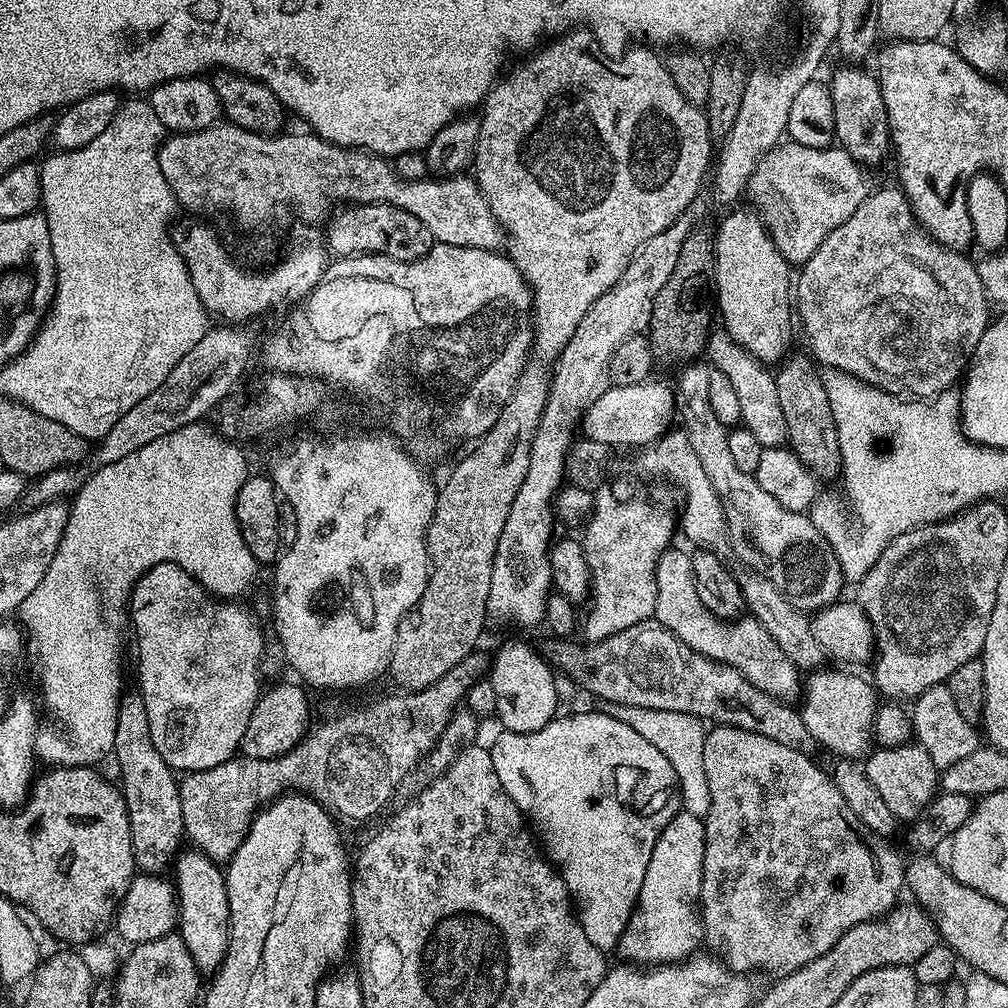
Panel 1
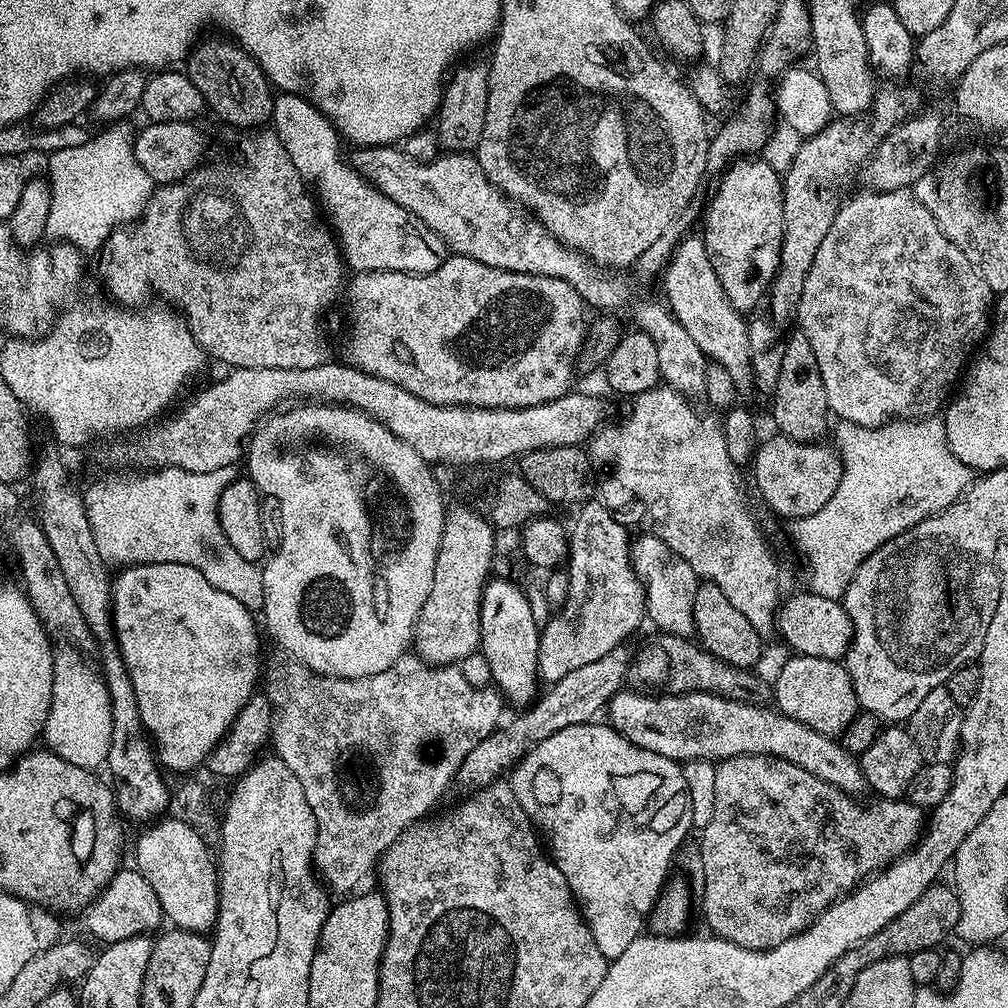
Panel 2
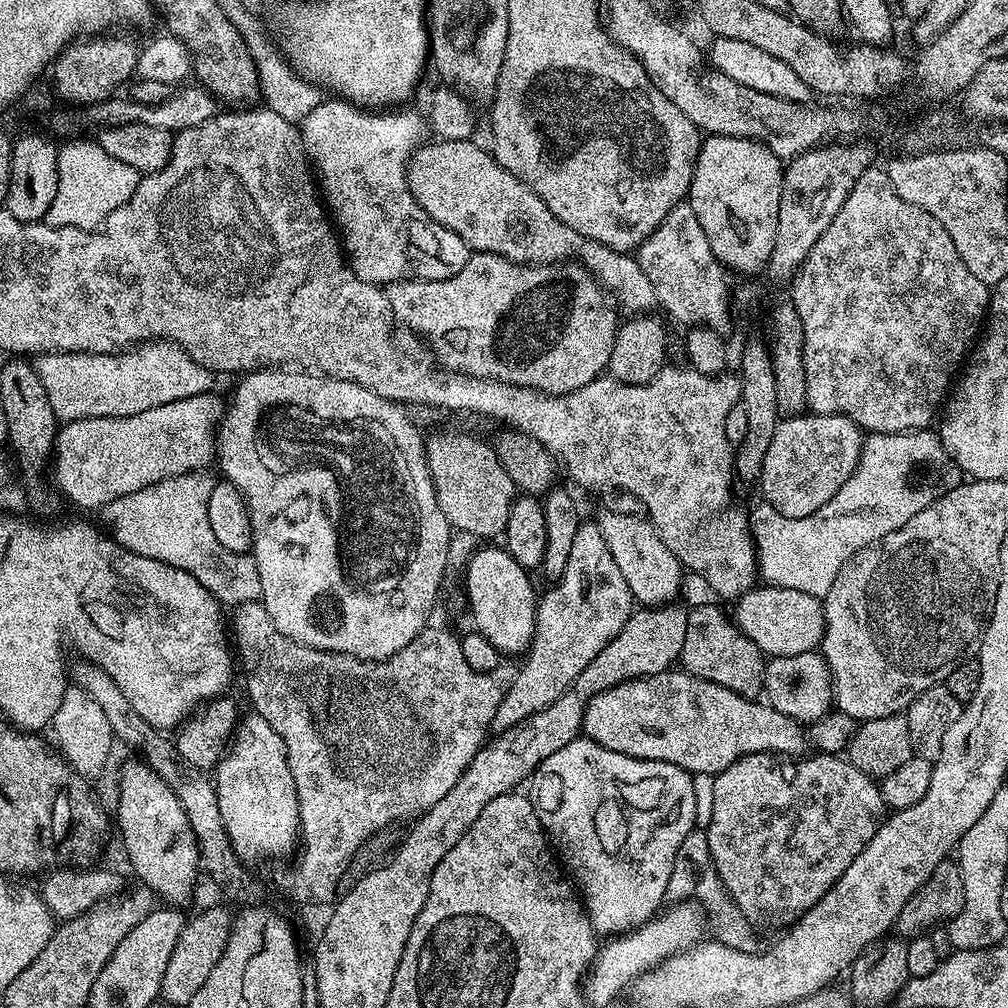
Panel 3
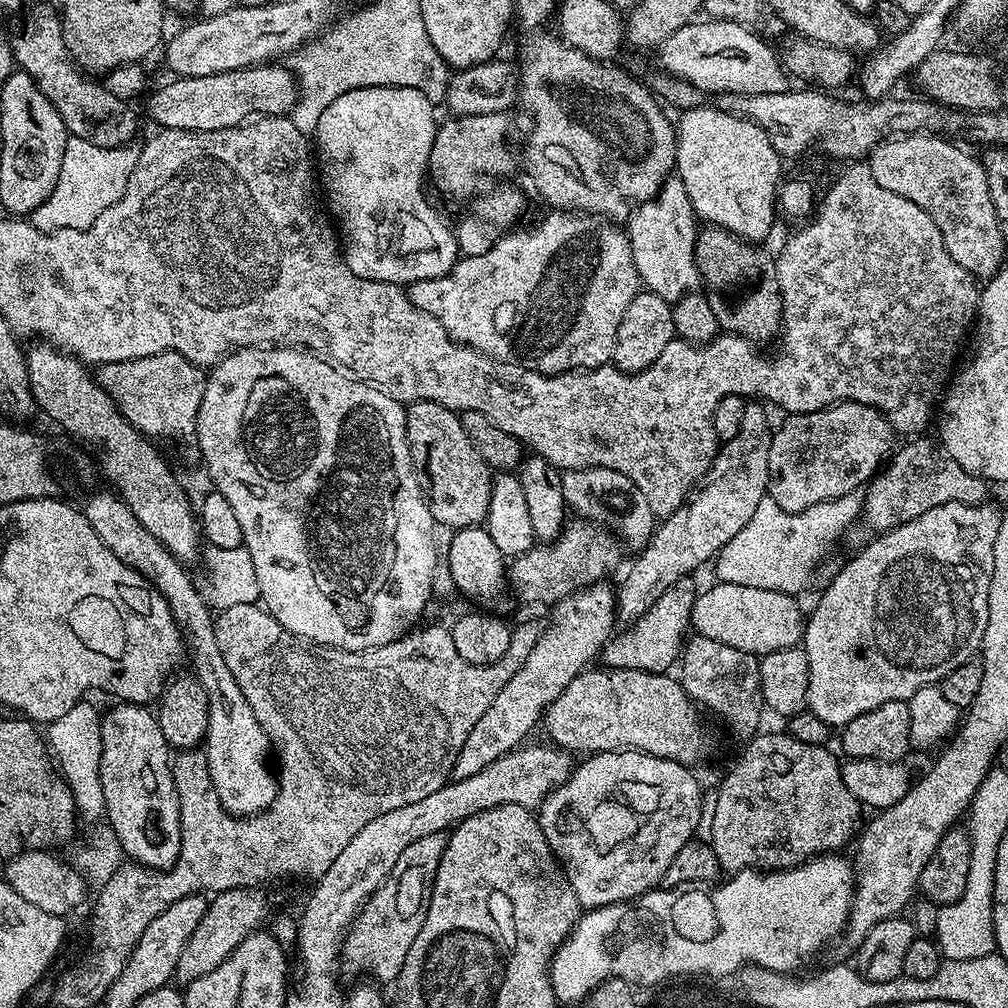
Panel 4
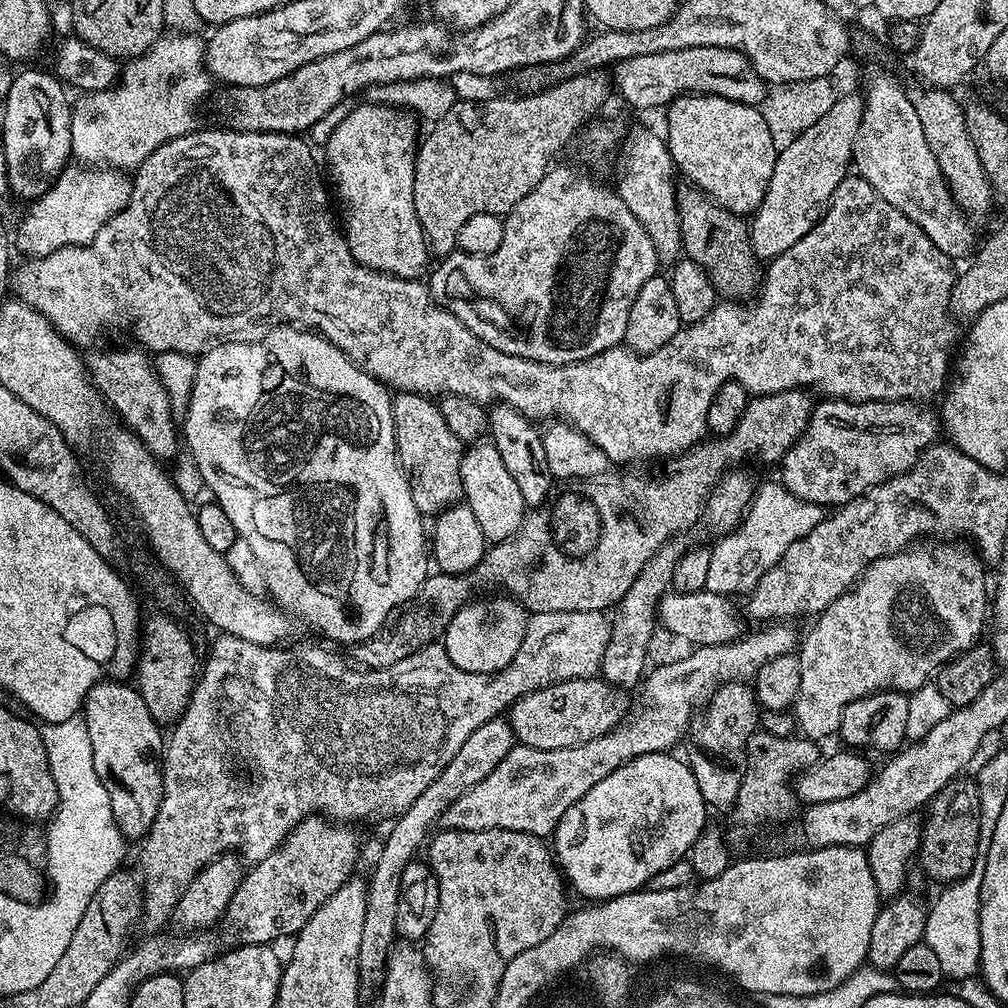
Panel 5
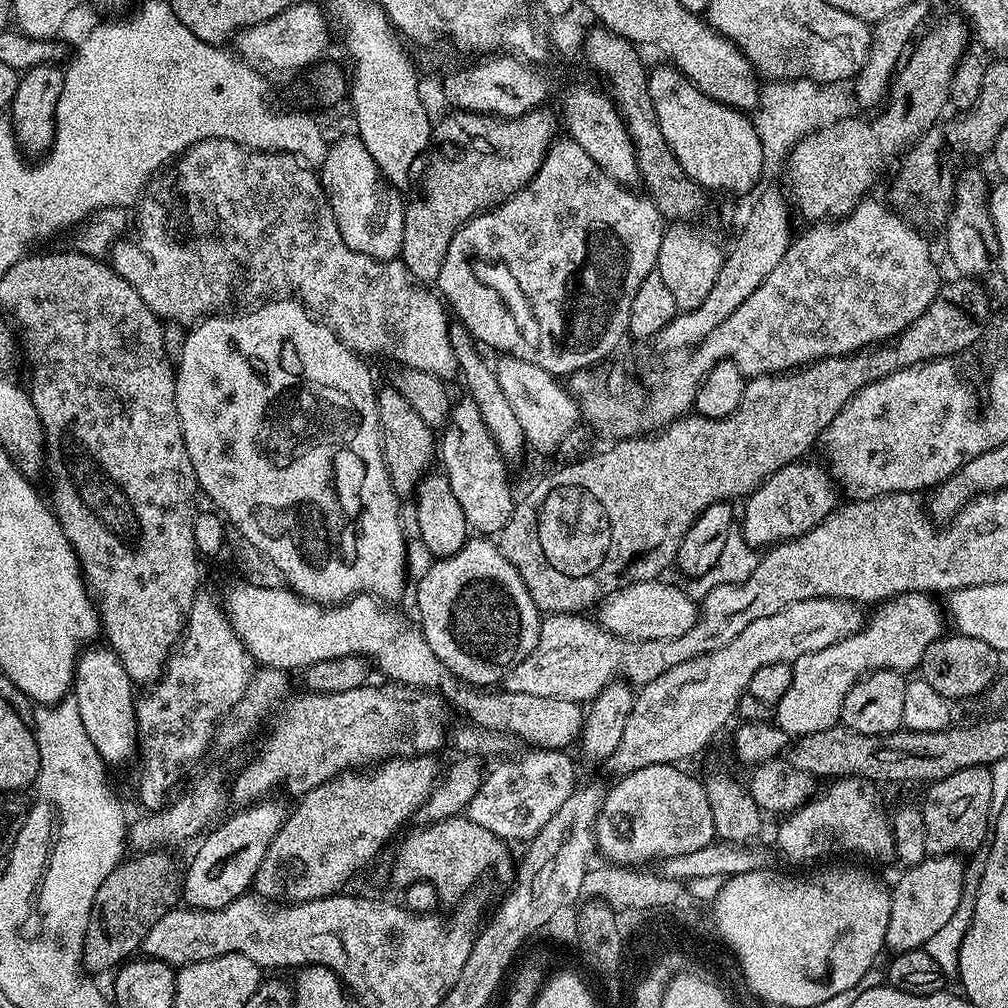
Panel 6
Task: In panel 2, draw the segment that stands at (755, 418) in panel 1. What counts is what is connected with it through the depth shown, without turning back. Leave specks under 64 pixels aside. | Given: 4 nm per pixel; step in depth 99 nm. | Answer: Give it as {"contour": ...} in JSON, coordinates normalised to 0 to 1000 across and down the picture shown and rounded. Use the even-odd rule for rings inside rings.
{"contour":[[[680,233],[671,243],[667,255],[659,265],[658,278],[658,297],[673,319],[681,323],[685,335],[692,339],[703,358],[724,367],[724,375],[728,375],[732,383],[745,382],[747,375],[742,321],[735,310],[726,303],[724,296],[720,296],[720,288],[716,288],[716,280],[712,280],[712,272],[708,272],[708,264],[704,264],[700,244],[693,233]]]}

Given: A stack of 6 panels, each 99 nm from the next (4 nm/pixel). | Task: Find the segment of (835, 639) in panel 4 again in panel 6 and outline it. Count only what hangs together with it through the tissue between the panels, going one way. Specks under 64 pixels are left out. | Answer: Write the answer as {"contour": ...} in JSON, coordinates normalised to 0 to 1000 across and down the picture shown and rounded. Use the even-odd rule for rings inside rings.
{"contour":[[[896,587],[876,596],[868,604],[869,612],[866,615],[864,612],[846,631],[819,641],[819,645],[808,645],[808,649],[796,649],[786,656],[784,683],[768,699],[770,721],[786,732],[828,722],[834,717],[833,701],[839,688],[843,688],[845,682],[862,667],[883,663],[887,667],[901,669],[904,663],[905,666],[912,664],[919,641],[932,635],[938,627],[938,608],[934,600],[932,603],[925,595],[928,594],[920,587]]]}

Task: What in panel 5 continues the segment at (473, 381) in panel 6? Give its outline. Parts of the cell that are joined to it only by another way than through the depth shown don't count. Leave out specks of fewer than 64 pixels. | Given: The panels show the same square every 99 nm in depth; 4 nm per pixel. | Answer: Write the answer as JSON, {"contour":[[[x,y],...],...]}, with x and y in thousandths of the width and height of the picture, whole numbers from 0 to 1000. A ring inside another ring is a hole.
{"contour":[[[489,400],[483,406],[483,410],[483,432],[486,434],[488,441],[494,446],[494,450],[498,450],[498,462],[502,462],[502,466],[506,466],[510,478],[514,478],[514,486],[518,486],[521,501],[535,502],[541,499],[549,487],[550,469],[542,458],[542,442],[537,426],[505,401]]]}

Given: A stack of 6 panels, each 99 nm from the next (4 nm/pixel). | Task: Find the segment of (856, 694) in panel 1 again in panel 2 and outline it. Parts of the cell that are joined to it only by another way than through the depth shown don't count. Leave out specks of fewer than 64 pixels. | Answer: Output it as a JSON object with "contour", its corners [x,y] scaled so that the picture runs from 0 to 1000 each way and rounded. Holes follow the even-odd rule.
{"contour":[[[790,649],[774,663],[768,675],[769,701],[778,709],[826,732],[837,727],[851,707],[849,689],[840,662],[833,655]]]}

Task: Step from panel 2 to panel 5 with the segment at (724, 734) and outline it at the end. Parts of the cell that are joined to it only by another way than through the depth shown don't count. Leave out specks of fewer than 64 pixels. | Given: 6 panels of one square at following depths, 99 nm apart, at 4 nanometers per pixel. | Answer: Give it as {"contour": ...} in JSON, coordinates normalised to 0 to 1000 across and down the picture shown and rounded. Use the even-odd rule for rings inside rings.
{"contour":[[[594,670],[568,675],[554,675],[535,687],[523,687],[506,703],[508,727],[522,742],[554,744],[585,736],[606,726],[620,713],[625,697],[616,684]]]}

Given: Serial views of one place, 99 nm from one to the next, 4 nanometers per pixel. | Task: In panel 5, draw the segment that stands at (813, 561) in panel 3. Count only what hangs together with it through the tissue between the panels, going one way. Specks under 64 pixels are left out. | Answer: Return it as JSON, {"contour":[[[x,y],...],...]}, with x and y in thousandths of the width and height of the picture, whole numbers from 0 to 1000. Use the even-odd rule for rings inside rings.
{"contour":[[[766,474],[766,476],[760,477],[755,484],[753,481],[749,485],[746,499],[743,500],[742,507],[739,508],[738,515],[734,517],[733,522],[727,528],[717,529],[711,535],[714,537],[710,541],[705,541],[704,565],[701,566],[699,584],[723,593],[729,592],[729,587],[745,588],[752,581],[756,569],[760,569],[760,565],[768,563],[780,550],[780,546],[788,538],[792,538],[792,534],[804,530],[804,526],[808,526],[808,522],[812,522],[812,518],[815,518],[817,515],[819,515],[818,501],[800,498],[796,494],[784,490],[773,475]]]}

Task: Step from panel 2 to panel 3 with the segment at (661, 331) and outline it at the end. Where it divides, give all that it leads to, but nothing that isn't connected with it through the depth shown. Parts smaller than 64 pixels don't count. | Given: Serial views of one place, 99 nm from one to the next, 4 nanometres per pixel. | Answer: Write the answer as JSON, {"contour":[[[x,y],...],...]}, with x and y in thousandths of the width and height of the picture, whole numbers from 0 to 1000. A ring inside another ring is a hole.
{"contour":[[[471,138],[466,139],[433,139],[414,147],[405,161],[405,188],[407,192],[435,220],[435,224],[442,224],[442,228],[450,228],[464,242],[469,251],[488,250],[511,262],[555,262],[567,260],[577,263],[586,270],[587,275],[595,281],[596,286],[616,307],[623,312],[643,312],[652,305],[649,292],[649,280],[641,276],[641,268],[637,268],[634,257],[630,253],[614,250],[592,238],[573,232],[573,228],[565,228],[565,224],[558,221],[530,192],[530,188],[518,182],[506,169],[499,167],[483,146],[475,147]]]}

